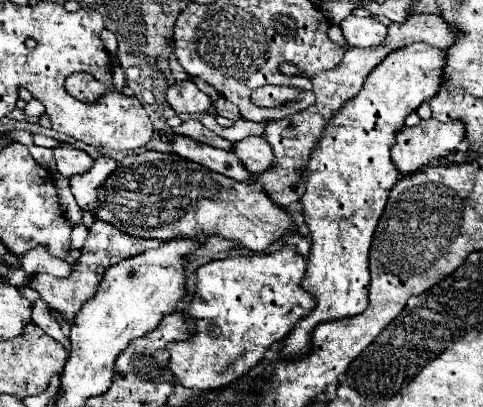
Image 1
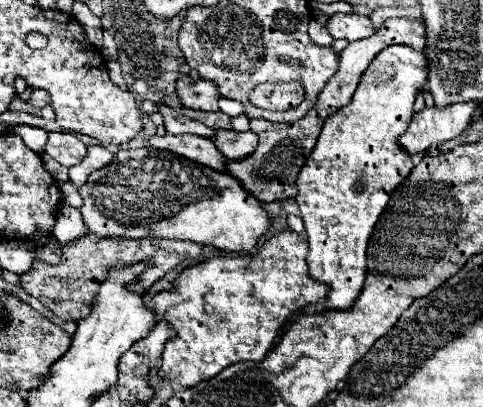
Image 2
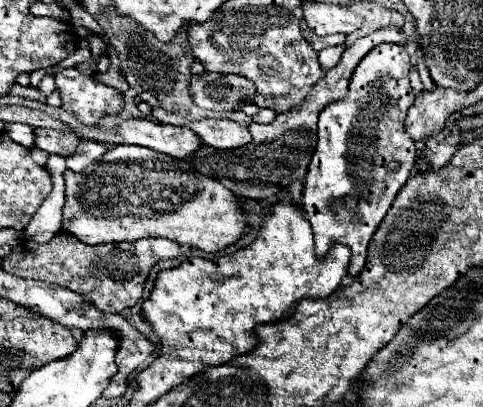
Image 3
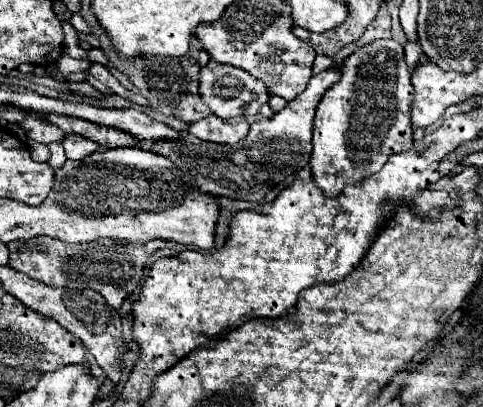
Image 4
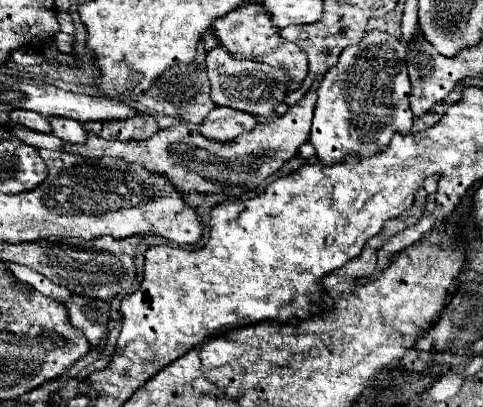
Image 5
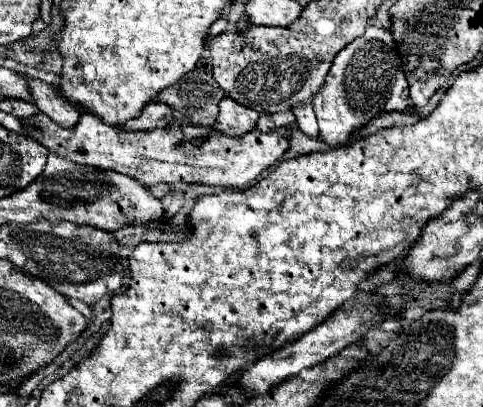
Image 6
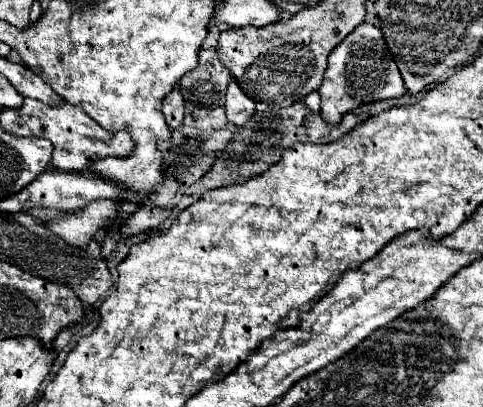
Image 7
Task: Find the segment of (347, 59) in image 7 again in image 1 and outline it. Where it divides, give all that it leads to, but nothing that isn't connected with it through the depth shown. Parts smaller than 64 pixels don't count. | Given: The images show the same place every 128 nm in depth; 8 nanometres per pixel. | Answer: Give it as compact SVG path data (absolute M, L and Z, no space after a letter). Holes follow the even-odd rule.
M412 44L412 46L400 48L398 52L388 54L386 60L368 74L358 96L352 98L348 104L344 104L344 108L330 120L328 128L324 130L324 136L318 148L314 150L308 162L308 168L304 172L306 192L300 200L304 206L304 220L312 234L312 250L308 256L306 274L302 278L302 288L314 296L316 306L304 320L300 320L294 326L290 336L286 336L284 346L280 350L280 358L290 360L290 358L308 354L312 348L312 330L318 324L330 322L330 320L352 318L366 310L368 284L370 284L368 250L372 244L376 224L386 206L388 194L392 186L400 180L400 172L390 160L390 148L394 144L394 134L400 128L404 128L404 118L410 112L414 112L422 102L430 100L438 92L442 84L444 64L446 64L446 50L440 50L428 44Z

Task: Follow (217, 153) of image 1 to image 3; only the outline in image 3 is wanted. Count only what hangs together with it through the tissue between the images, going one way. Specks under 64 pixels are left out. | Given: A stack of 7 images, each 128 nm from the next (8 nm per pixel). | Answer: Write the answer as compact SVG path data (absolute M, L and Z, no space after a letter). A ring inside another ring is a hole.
M130 118L122 122L118 126L118 134L124 144L146 146L172 158L192 158L204 144L190 128L158 124L144 118Z

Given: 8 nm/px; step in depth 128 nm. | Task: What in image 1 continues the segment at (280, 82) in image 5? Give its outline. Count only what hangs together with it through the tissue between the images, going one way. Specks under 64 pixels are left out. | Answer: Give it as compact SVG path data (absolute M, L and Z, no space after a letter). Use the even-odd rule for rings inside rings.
M184 80L184 82L178 82L176 86L170 86L166 90L166 102L178 114L182 114L182 112L202 114L212 104L210 98L204 92L200 92L192 80Z

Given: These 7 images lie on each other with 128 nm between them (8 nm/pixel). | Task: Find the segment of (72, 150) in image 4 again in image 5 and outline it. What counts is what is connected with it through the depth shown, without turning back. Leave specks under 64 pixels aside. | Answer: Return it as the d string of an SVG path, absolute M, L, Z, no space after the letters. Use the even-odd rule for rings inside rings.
M48 118L52 124L52 134L58 136L60 140L68 144L84 144L86 132L78 120L68 120L68 118Z

